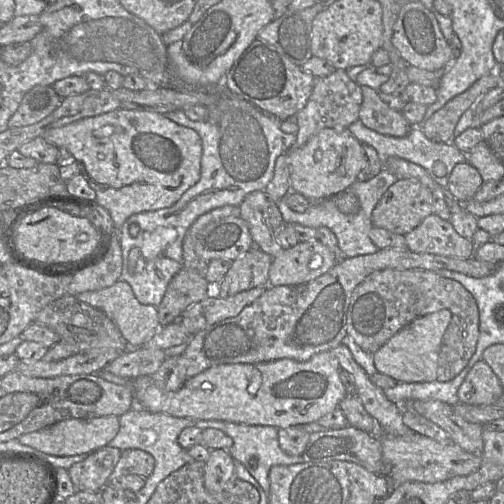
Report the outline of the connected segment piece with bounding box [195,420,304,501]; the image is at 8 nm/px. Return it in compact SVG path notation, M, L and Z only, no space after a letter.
M197 420L195 426L201 430L207 428L215 428L221 430L226 435L232 438L233 445L228 450L229 454L234 460L237 460L248 470L248 472L256 479L256 481L263 488L265 493L268 496L269 501L269 492L270 492L270 481L269 481L269 471L271 467L275 465L293 465L303 463L304 459L302 455L300 456L291 456L286 454L279 446L278 441L278 428L273 426L254 426L254 425L245 425L245 424L236 424L226 421L211 421L211 420Z

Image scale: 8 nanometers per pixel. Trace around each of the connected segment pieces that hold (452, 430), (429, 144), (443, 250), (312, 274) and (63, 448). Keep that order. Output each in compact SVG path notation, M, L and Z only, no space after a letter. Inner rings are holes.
M416 400L408 409L413 410L441 427L451 442L474 454L483 454L483 426L466 421L456 414L453 406L439 400Z
M359 119L353 122L348 130L361 143L372 146L378 153L385 169L385 164L390 157L400 157L414 164L423 167L428 175L439 185L448 189L448 182L451 172L455 165L467 161L467 155L461 152L453 143L435 142L428 139L419 126L413 126L405 137L393 137L380 134L366 127ZM436 161L441 161L446 166L446 174L444 176L436 176L433 172L433 165Z
M432 213L419 226L405 235L407 248L416 253L429 253L459 259L474 257L476 246L460 236L450 221Z
M319 240L299 242L272 259L269 286L308 283L328 272L336 263L335 254Z
M115 415L88 419L67 419L41 430L24 434L18 438L21 444L54 456L73 456L92 453L109 444L119 431L119 417Z

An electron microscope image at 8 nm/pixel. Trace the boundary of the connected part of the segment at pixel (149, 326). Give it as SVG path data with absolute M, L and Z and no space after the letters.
M118 280L112 286L97 291L82 292L76 297L104 312L117 325L130 348L144 346L161 327L157 307L140 303L135 297L131 286L125 281Z

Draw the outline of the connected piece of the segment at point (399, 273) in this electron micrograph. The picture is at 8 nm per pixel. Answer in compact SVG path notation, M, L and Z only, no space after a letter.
M384 269L369 275L354 290L347 315L347 333L365 351L373 354L398 331L417 318L447 309L451 312L451 321L443 335L439 351L437 379L448 382L454 379L468 364L476 351L479 338L479 310L472 294L456 280L443 277L427 269Z

